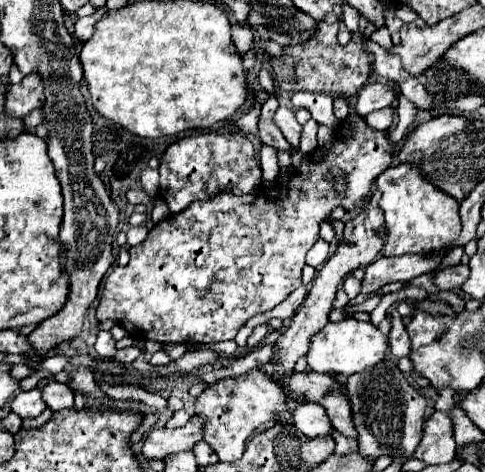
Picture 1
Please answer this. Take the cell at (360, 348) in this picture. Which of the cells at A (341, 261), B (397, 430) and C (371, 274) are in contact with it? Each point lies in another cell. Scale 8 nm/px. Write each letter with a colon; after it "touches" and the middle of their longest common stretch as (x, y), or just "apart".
A: touches (313, 336)
B: touches (368, 369)
C: apart

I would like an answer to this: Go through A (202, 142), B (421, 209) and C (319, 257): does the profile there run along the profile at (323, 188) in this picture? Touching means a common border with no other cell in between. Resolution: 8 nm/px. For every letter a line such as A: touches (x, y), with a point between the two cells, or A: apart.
A: touches (214, 197)
B: touches (383, 171)
C: touches (309, 249)

